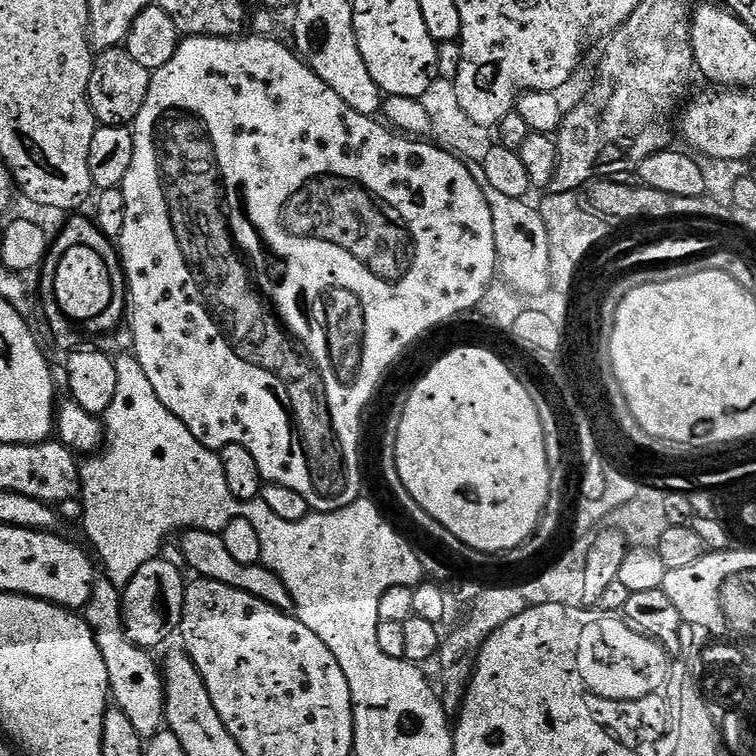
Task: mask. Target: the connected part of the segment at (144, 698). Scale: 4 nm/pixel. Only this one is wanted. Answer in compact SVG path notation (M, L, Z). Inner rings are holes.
M107 578L97 579L94 590L90 594L90 602L84 609L82 615L84 621L90 626L90 630L96 636L98 648L102 650L102 658L106 658L106 670L108 671L108 686L110 696L117 705L123 707L124 712L134 722L136 727L148 734L155 734L165 727L164 719L164 681L161 669L151 660L149 653L145 649L139 648L133 640L124 632L124 615L120 601L122 592L116 587L114 582Z

